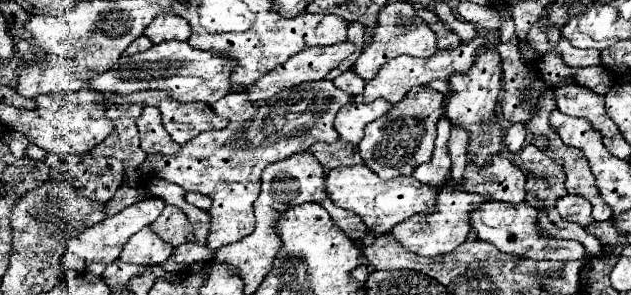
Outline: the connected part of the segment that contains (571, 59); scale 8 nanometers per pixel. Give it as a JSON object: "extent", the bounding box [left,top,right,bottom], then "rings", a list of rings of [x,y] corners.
{"extent":[555,37,601,67],"rings":[[[563,37],[559,39],[559,45],[555,51],[561,55],[563,63],[569,67],[587,67],[587,65],[601,65],[601,51],[599,49],[577,49],[571,47],[569,41]]]}

